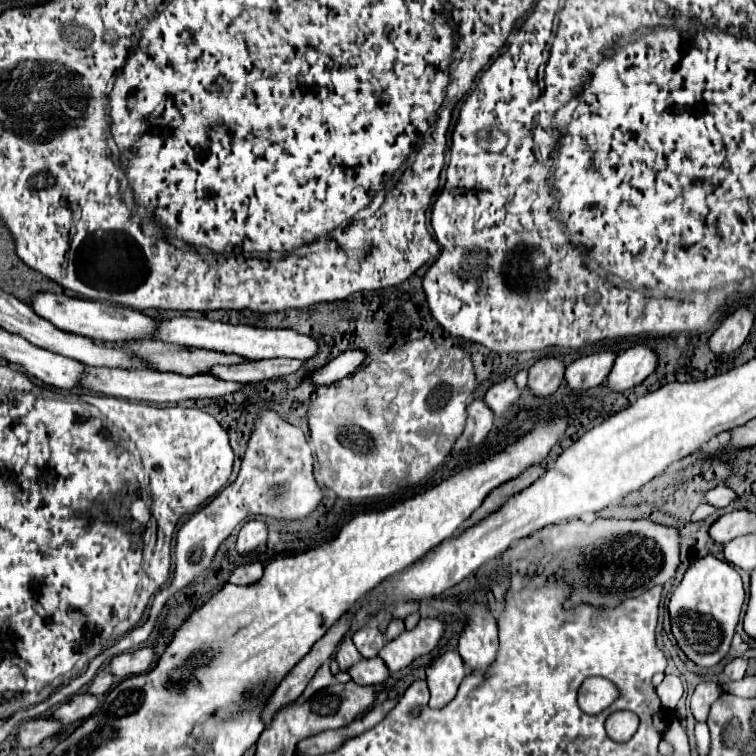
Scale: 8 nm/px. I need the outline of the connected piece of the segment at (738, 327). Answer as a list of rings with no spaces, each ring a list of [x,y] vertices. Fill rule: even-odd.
[[[739,307],[709,337],[709,349],[715,355],[737,351],[751,333],[751,327],[753,327],[753,313],[747,311],[745,307]]]

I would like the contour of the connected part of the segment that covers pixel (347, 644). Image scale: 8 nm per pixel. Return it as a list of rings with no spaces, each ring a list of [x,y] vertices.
[[[345,637],[345,641],[341,643],[341,647],[339,647],[339,651],[337,651],[335,659],[337,659],[337,663],[339,663],[339,669],[341,669],[341,671],[349,671],[349,667],[353,667],[355,663],[359,663],[363,657],[361,657],[361,655],[359,655],[359,651],[355,649],[355,645],[353,645],[351,637]]]

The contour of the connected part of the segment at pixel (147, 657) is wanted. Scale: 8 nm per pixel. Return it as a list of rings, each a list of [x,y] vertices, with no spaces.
[[[141,647],[137,651],[129,651],[129,653],[121,653],[119,657],[115,657],[109,663],[109,669],[113,675],[125,679],[131,675],[139,675],[145,673],[155,657],[155,649],[153,647]]]

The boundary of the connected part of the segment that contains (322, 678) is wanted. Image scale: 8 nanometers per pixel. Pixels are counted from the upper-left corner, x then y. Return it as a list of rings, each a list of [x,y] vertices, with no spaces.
[[[325,663],[323,667],[319,667],[319,671],[315,673],[315,677],[309,681],[309,685],[305,687],[303,695],[297,699],[297,703],[299,703],[299,705],[305,703],[313,693],[317,693],[317,691],[323,689],[323,687],[329,687],[331,683],[333,683],[333,675],[331,675],[331,671],[329,671],[329,663]]]

